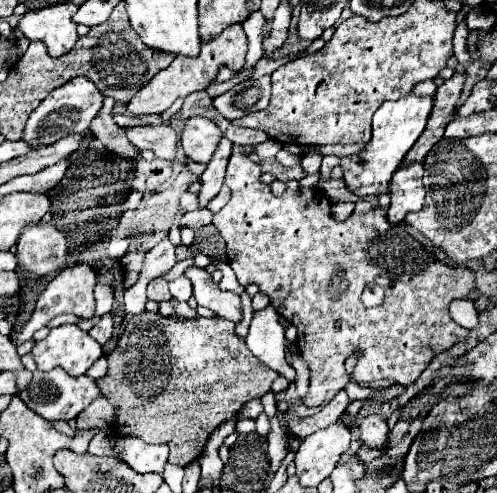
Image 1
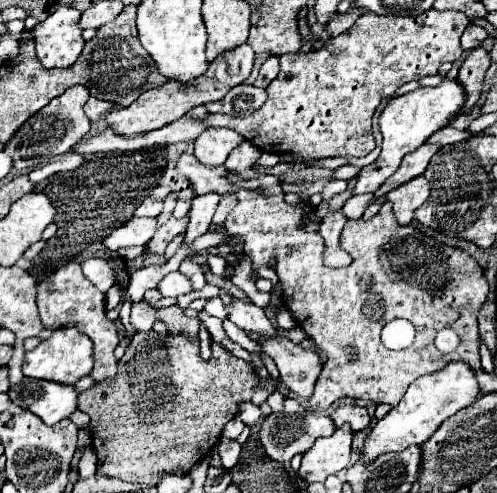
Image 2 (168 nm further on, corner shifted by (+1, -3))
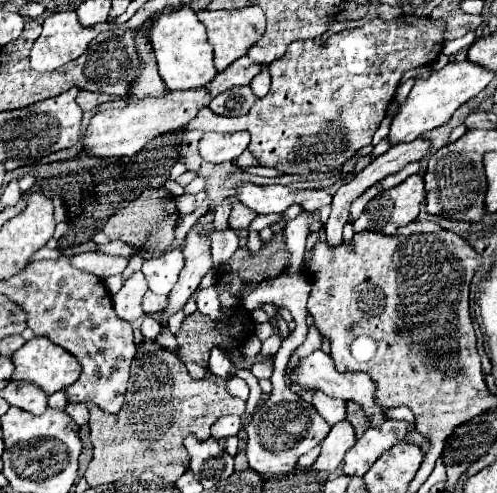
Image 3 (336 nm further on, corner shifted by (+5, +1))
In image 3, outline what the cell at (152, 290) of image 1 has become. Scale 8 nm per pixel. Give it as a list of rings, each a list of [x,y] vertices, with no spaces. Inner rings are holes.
[[[151,291],[145,293],[145,297],[143,297],[143,311],[145,311],[145,313],[159,311],[159,309],[163,309],[163,305],[165,305],[165,301],[163,301],[159,295],[155,295],[155,293],[151,293]]]

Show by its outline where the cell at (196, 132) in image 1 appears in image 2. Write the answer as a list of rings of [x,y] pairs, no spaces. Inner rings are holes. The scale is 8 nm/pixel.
[[[207,127],[197,139],[195,139],[195,151],[193,155],[203,161],[203,165],[223,165],[231,149],[235,149],[245,137],[231,129],[211,129]]]

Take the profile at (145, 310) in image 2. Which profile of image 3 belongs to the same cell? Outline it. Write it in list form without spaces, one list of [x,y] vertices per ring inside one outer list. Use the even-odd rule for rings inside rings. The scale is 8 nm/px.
[[[145,317],[143,325],[141,325],[141,331],[143,331],[143,335],[145,335],[145,339],[147,339],[147,341],[155,341],[155,339],[157,339],[157,335],[161,333],[161,325],[159,325],[155,319]]]

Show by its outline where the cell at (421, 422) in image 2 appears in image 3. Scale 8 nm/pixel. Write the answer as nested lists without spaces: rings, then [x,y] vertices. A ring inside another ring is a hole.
[[[387,419],[379,429],[369,427],[361,439],[347,451],[343,461],[343,473],[351,477],[363,477],[371,465],[399,441],[399,437],[407,437],[413,425],[405,421]]]

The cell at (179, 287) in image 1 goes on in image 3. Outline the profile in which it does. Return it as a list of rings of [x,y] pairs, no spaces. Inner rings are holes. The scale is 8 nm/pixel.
[[[179,249],[145,261],[141,271],[147,279],[149,289],[157,295],[169,295],[169,291],[179,279],[179,271],[183,269],[183,263],[185,263],[185,257]]]

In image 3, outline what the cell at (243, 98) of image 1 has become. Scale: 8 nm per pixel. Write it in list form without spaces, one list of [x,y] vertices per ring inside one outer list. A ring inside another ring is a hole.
[[[239,87],[239,89],[229,89],[227,93],[221,93],[219,97],[215,97],[209,105],[209,109],[217,115],[225,115],[225,117],[239,117],[245,115],[251,105],[255,103],[255,95],[249,87]]]

